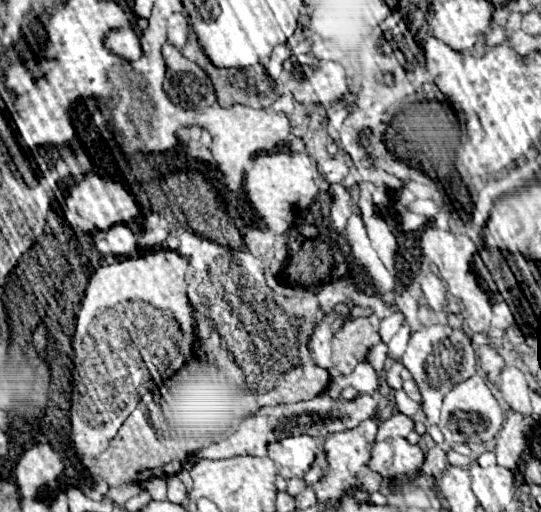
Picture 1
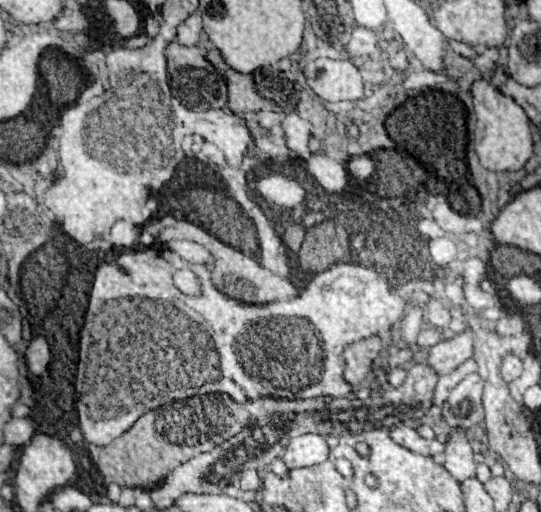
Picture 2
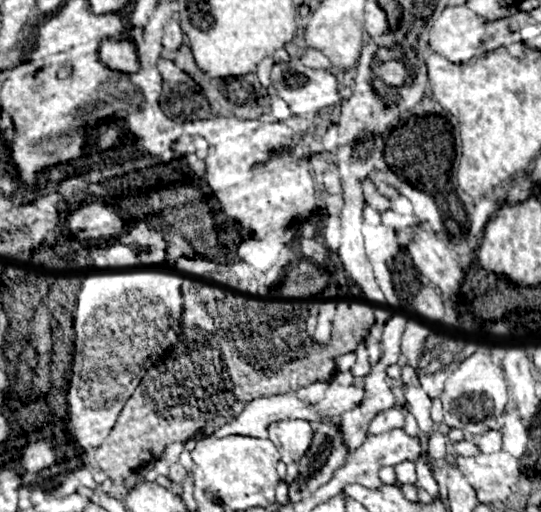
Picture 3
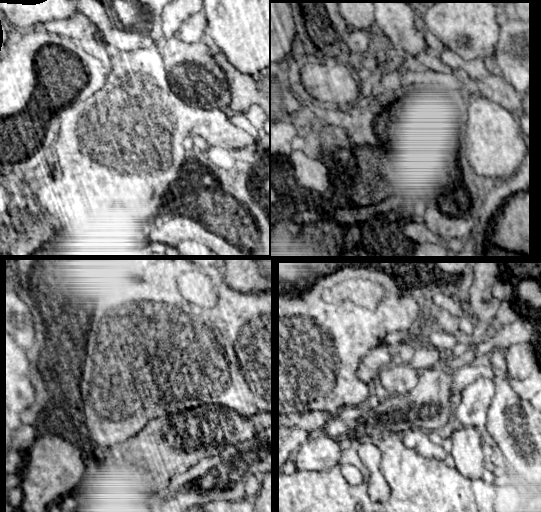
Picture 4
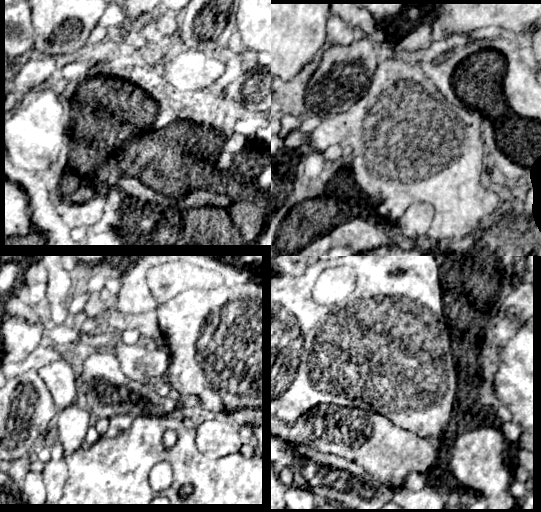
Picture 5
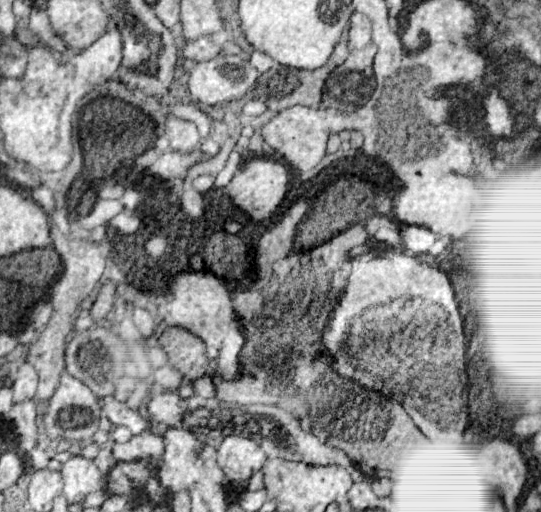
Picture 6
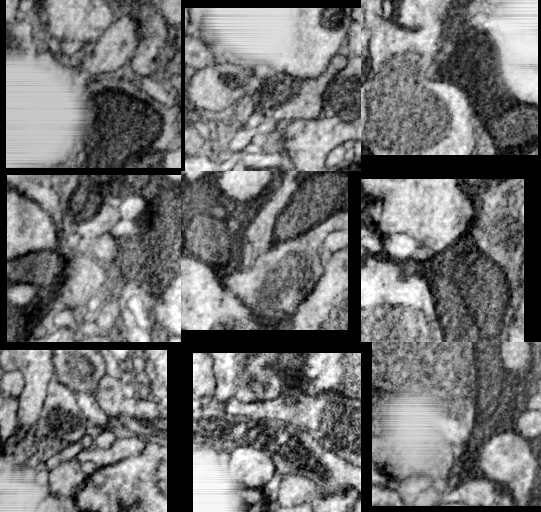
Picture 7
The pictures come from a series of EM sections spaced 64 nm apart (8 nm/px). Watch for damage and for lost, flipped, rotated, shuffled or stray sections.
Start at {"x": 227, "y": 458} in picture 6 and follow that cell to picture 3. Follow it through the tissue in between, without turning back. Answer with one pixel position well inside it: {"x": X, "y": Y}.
{"x": 292, "y": 438}

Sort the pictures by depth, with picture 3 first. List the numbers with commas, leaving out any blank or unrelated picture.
3, 1, 6, 7, 2, 4, 5

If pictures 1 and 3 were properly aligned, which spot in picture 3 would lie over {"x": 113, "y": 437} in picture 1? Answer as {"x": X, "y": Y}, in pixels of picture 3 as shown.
{"x": 115, "y": 422}

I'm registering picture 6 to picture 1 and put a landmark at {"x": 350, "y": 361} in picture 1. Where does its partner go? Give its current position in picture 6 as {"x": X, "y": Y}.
{"x": 190, "y": 361}

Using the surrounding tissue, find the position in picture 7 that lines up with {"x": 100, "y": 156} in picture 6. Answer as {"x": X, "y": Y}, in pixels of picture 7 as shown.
{"x": 105, "y": 152}

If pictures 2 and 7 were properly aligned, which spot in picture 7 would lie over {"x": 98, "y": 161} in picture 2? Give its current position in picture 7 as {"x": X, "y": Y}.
{"x": 438, "y": 145}

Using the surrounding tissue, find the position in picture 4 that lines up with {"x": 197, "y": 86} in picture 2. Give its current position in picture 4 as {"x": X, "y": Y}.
{"x": 195, "y": 85}

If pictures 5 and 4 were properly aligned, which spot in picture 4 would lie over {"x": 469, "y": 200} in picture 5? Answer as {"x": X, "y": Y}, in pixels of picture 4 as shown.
{"x": 69, "y": 196}

